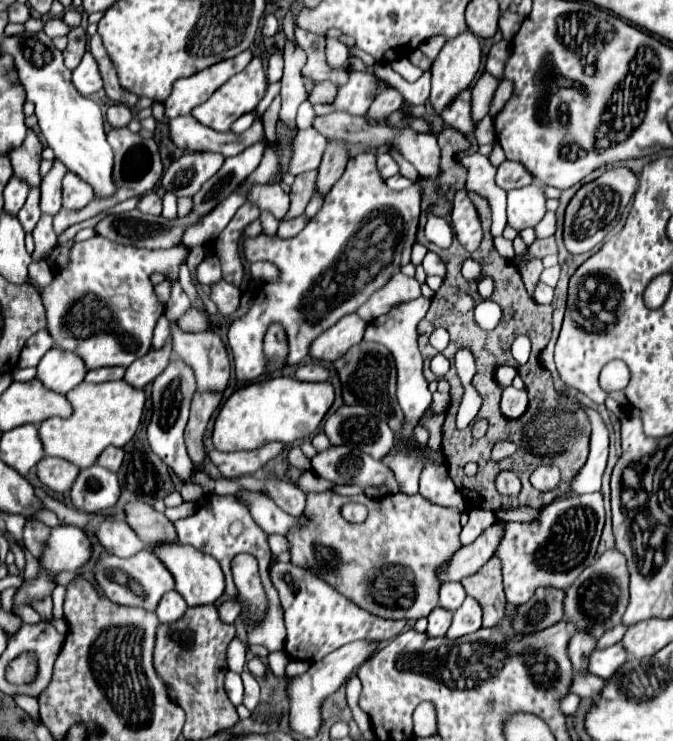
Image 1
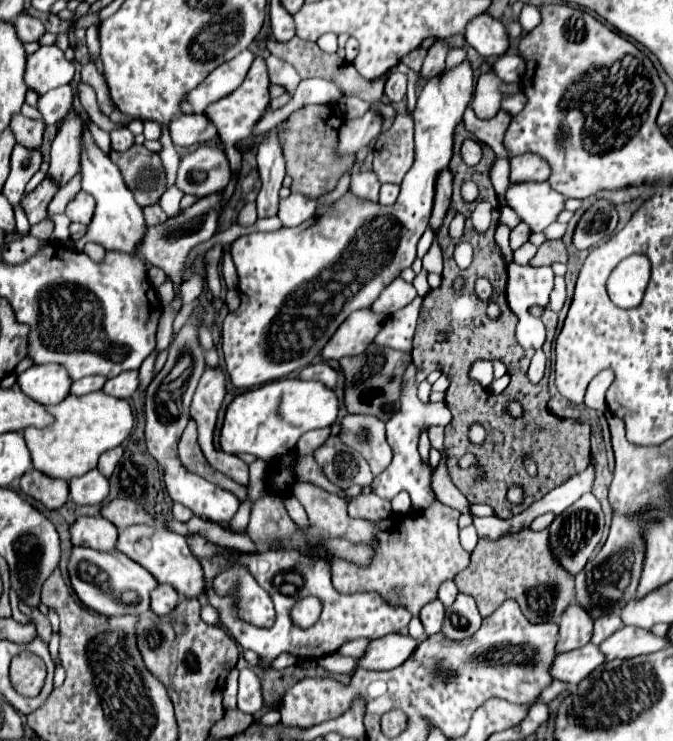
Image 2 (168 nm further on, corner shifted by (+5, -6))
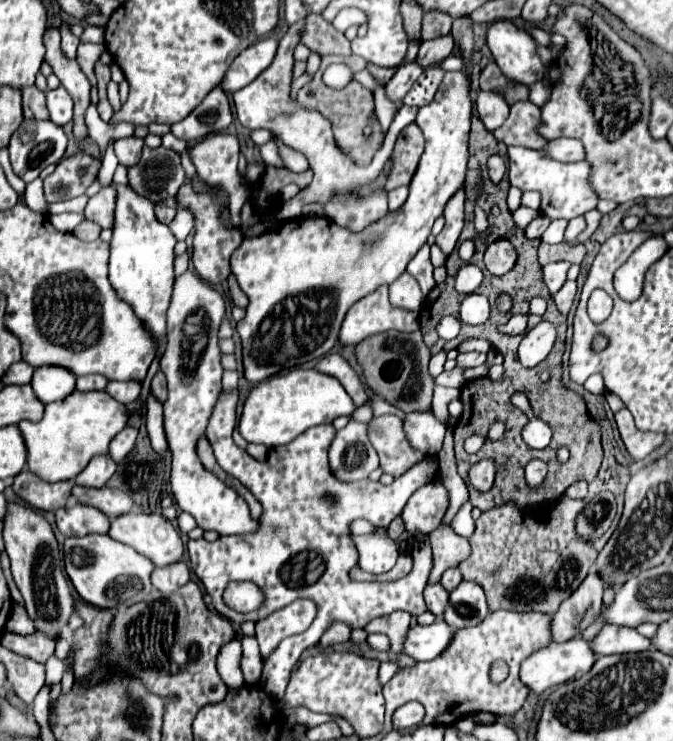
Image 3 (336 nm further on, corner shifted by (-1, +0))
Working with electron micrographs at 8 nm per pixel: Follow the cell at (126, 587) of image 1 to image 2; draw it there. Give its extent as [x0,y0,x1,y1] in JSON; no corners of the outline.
[68,547,158,615]

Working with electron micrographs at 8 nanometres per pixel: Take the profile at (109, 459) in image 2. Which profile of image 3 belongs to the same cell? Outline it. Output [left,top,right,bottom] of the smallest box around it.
[110,427,138,463]

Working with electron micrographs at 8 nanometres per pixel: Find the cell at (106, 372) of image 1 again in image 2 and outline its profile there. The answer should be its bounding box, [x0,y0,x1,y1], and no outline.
[70,375,106,397]

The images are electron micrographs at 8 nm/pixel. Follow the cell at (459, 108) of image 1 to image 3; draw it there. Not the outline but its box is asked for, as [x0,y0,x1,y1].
[494,101,546,149]

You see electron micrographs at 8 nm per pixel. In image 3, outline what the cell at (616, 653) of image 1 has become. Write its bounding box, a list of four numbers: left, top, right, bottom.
[520,637,596,693]

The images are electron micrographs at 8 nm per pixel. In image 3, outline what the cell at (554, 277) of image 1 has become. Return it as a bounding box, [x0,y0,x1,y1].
[554,281,576,315]

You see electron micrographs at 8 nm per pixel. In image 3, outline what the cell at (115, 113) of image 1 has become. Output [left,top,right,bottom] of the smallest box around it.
[114,137,144,167]

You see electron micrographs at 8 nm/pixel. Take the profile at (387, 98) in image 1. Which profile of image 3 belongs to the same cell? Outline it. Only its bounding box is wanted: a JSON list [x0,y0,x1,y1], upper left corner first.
[416,35,454,69]

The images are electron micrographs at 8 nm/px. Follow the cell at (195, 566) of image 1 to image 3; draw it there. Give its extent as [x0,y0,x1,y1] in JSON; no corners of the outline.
[108,513,184,567]

